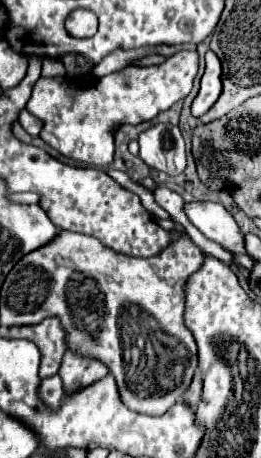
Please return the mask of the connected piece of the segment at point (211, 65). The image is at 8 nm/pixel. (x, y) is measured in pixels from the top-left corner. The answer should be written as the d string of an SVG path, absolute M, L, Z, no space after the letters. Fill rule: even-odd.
M209 50L205 54L205 72L201 76L201 88L199 94L195 96L193 104L191 104L191 114L195 118L199 118L201 114L205 114L215 100L221 94L221 62L219 58Z

